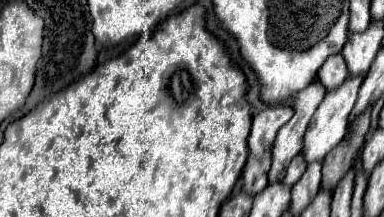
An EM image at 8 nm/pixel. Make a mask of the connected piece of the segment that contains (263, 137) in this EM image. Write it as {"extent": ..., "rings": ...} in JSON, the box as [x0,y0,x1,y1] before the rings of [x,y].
{"extent":[248,106,292,156],"rings":[[[274,106],[274,108],[266,108],[260,114],[256,114],[254,122],[252,122],[252,132],[248,138],[250,152],[256,156],[262,156],[266,150],[270,150],[274,144],[276,132],[290,118],[292,118],[290,106]]]}

